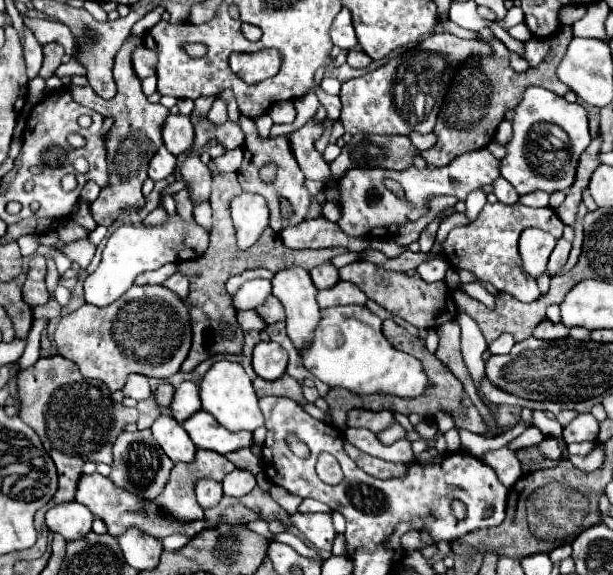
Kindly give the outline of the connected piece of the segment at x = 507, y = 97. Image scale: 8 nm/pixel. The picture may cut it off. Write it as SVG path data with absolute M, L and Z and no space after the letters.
M570 25L560 27L560 31L550 37L552 49L550 49L548 57L538 67L528 69L524 73L516 73L510 67L510 51L506 49L504 43L500 43L498 39L490 41L490 45L494 47L492 57L468 59L462 65L462 69L456 73L454 83L448 89L448 95L444 99L444 105L438 113L438 121L436 121L436 127L434 127L438 143L432 149L422 151L422 159L430 167L444 167L454 157L458 157L462 153L488 147L492 143L496 127L504 119L506 111L518 107L518 101L522 101L524 91L530 85L546 87L546 89L550 89L558 95L566 95L570 89L568 89L568 85L562 85L562 81L558 81L556 69L558 69L558 61L562 61L562 57L566 53L570 39L572 39L572 27Z

